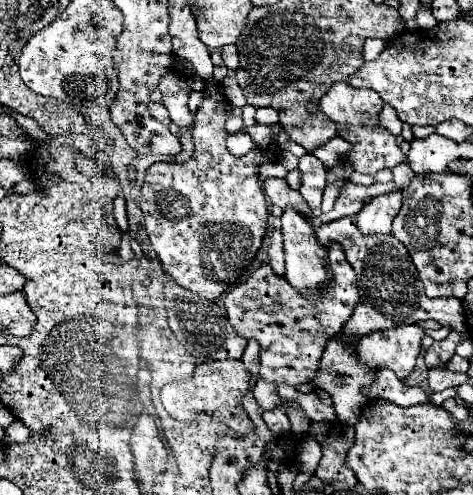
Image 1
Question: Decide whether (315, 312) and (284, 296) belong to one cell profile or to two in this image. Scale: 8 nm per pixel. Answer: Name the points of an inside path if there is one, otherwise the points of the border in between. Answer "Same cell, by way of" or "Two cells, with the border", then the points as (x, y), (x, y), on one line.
Same cell, by way of (301, 301)

